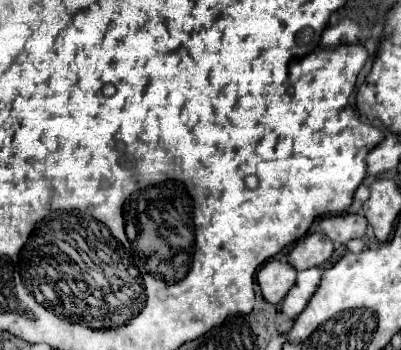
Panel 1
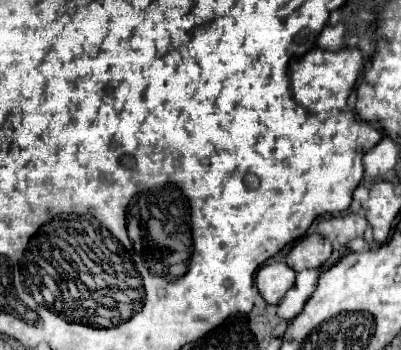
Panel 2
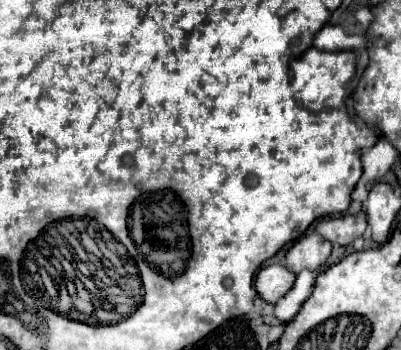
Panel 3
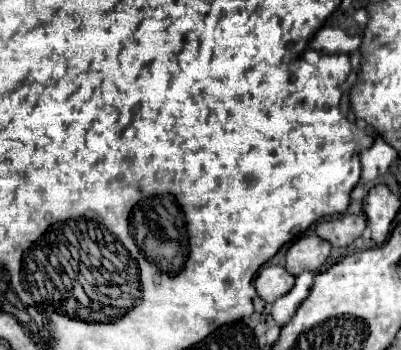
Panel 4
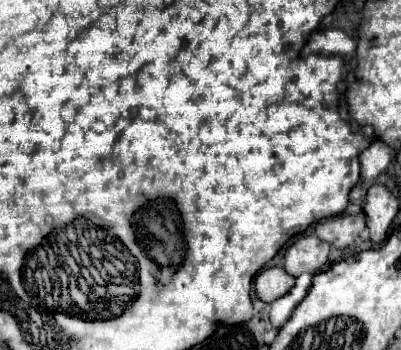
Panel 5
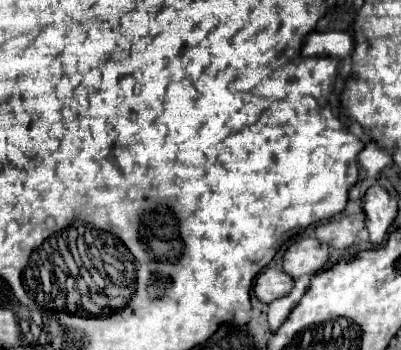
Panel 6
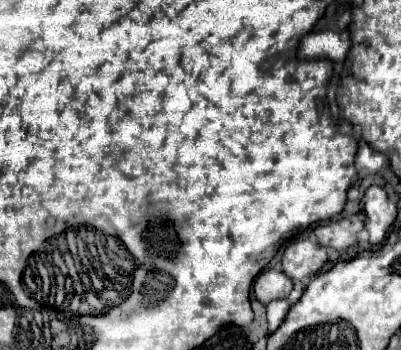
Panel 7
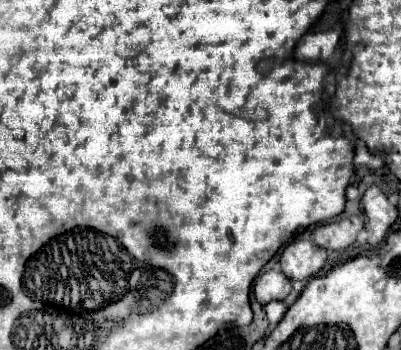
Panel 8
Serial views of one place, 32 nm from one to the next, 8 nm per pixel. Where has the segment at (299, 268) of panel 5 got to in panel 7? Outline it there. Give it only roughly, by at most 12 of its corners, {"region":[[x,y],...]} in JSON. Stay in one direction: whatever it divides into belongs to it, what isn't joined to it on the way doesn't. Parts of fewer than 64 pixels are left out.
{"region":[[312,238],[292,242],[282,270],[292,280],[316,274],[326,262],[326,248]]}

